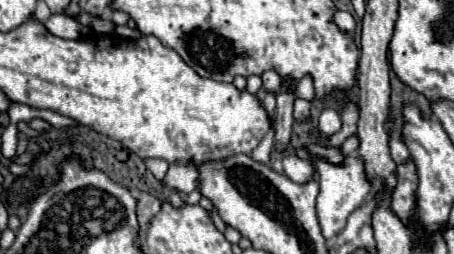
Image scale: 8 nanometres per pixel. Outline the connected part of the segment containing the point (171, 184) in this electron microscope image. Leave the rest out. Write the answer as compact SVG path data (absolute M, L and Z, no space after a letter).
M170 164L164 186L168 190L176 190L180 194L190 194L194 188L198 188L198 170L194 164Z

